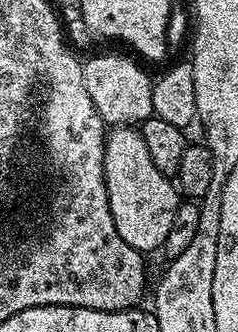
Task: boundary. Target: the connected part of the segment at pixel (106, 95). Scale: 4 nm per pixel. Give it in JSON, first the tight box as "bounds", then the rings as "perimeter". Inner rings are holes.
{"bounds":[82,54,154,128],"perimeter":[[[98,54],[95,58],[85,59],[82,67],[84,88],[88,88],[96,112],[100,112],[103,122],[114,128],[141,124],[154,114],[154,82],[133,62],[135,59],[130,58],[122,54]]]}

